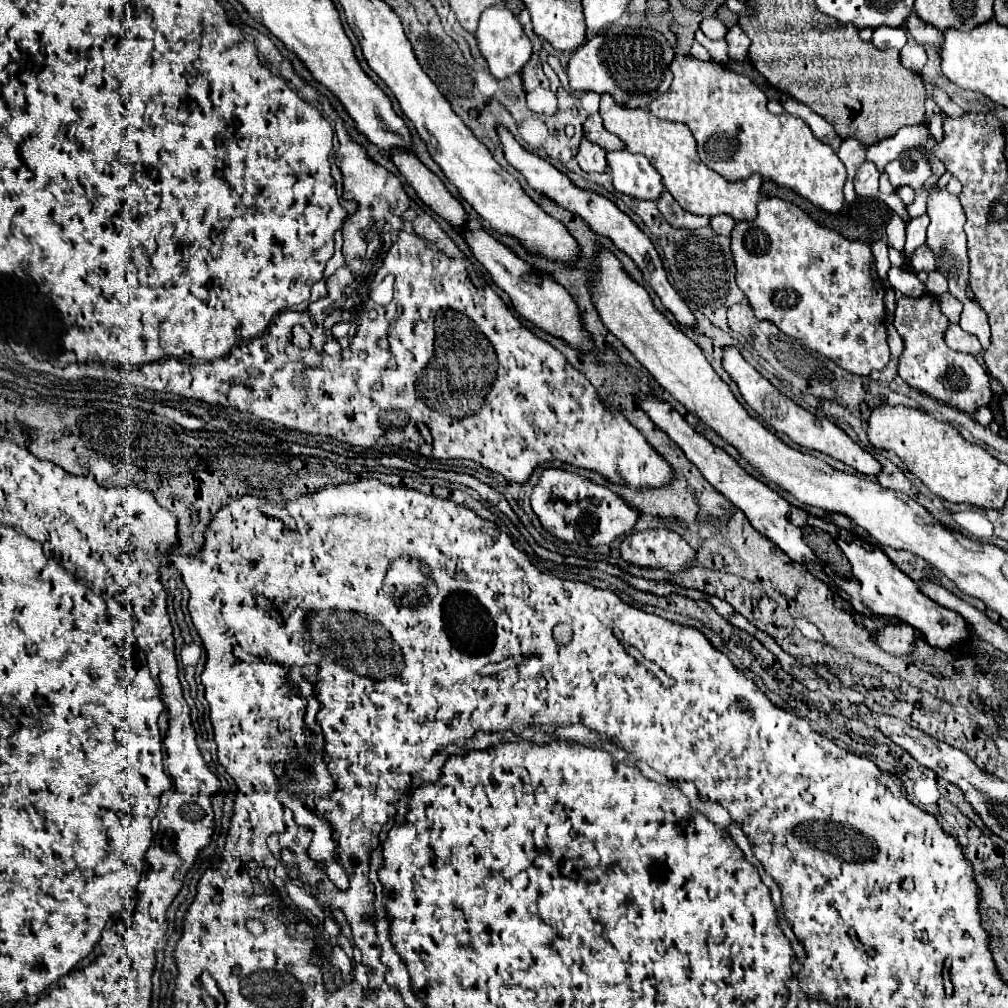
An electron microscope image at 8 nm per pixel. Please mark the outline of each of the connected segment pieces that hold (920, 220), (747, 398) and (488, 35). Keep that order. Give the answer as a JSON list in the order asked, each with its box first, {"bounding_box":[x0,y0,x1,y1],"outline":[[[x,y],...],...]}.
[{"bounding_box":[904,214,930,272],"outline":[[[922,214],[922,216],[918,216],[918,218],[912,218],[912,220],[908,222],[908,226],[906,226],[904,256],[906,256],[906,270],[908,270],[908,272],[914,272],[912,266],[910,266],[910,262],[912,262],[914,250],[926,242],[928,224],[930,224],[930,218],[926,218],[926,214]]]},{"bounding_box":[722,348,880,476],"outline":[[[722,348],[722,368],[730,374],[730,378],[736,382],[736,386],[740,388],[740,394],[744,398],[744,402],[768,424],[772,426],[774,430],[778,432],[784,432],[786,436],[790,436],[796,444],[804,446],[804,448],[812,448],[812,450],[818,450],[826,456],[832,456],[834,460],[840,460],[848,466],[852,466],[854,470],[858,470],[860,474],[866,474],[866,476],[874,476],[880,472],[880,464],[878,460],[862,450],[844,430],[840,430],[836,424],[832,424],[830,420],[826,418],[818,418],[814,414],[810,414],[808,410],[804,410],[802,406],[794,404],[788,396],[784,396],[778,388],[774,388],[764,376],[760,376],[760,372],[756,372],[744,358],[742,354],[736,350],[736,348]]]},{"bounding_box":[476,6,532,80],"outline":[[[490,6],[482,12],[480,24],[478,24],[478,30],[476,30],[476,40],[478,40],[478,48],[480,48],[482,56],[488,62],[490,72],[498,80],[520,72],[532,56],[532,42],[524,34],[522,24],[518,22],[518,18],[506,6]]]}]

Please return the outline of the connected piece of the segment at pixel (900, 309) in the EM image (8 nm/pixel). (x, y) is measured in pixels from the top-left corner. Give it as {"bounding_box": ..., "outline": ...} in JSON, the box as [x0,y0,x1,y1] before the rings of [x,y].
{"bounding_box":[894,296,992,416],"outline":[[[902,296],[894,312],[894,326],[904,340],[904,352],[900,356],[898,374],[908,386],[918,388],[920,392],[936,398],[938,402],[974,416],[982,406],[988,406],[992,400],[990,376],[986,368],[978,364],[976,356],[960,354],[946,346],[944,332],[948,324],[950,322],[942,314],[936,296]]]}

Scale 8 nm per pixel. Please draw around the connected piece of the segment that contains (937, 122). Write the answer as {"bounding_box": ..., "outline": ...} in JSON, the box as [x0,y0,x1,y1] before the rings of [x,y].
{"bounding_box":[926,114,942,142],"outline":[[[936,114],[926,126],[928,126],[928,130],[930,130],[930,134],[932,134],[932,138],[936,140],[936,142],[940,142],[942,140],[942,114]]]}

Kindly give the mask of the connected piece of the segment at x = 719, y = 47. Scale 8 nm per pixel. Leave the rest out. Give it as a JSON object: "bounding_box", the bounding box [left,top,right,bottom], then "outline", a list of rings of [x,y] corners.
{"bounding_box":[694,30,728,64],"outline":[[[700,30],[694,34],[694,38],[702,44],[711,54],[718,54],[719,59],[716,59],[715,62],[721,62],[726,64],[728,62],[728,45],[725,39],[720,40],[719,42],[713,42],[706,38]]]}

